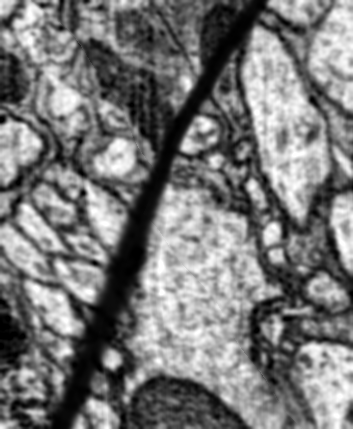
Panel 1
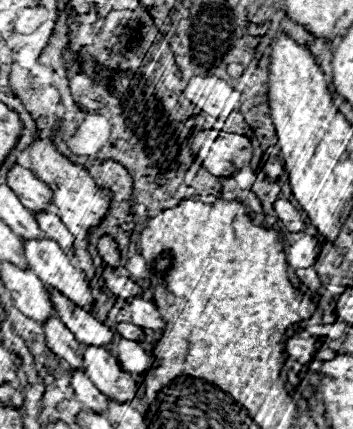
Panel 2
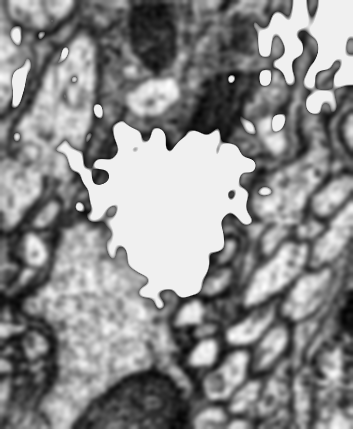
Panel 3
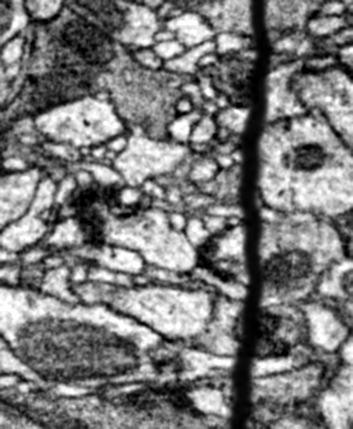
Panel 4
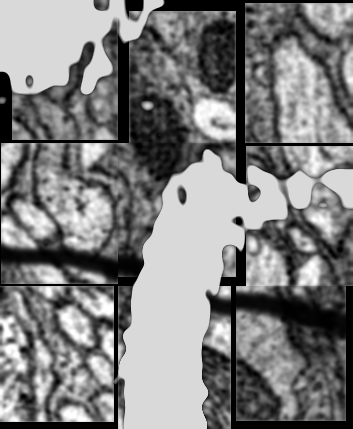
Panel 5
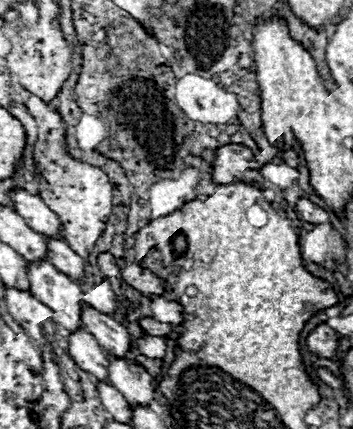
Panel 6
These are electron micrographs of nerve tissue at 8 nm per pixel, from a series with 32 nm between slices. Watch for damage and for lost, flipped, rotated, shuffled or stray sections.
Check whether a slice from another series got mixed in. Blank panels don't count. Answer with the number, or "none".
4

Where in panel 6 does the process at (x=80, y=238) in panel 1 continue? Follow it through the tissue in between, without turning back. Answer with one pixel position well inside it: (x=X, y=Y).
(x=59, y=253)

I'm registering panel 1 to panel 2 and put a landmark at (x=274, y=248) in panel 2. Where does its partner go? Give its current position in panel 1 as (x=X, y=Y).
(x=247, y=229)

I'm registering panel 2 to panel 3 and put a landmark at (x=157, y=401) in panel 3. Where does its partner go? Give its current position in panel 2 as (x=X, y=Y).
(x=181, y=403)

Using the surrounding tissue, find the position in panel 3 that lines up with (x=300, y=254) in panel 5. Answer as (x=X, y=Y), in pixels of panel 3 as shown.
(x=43, y=230)

